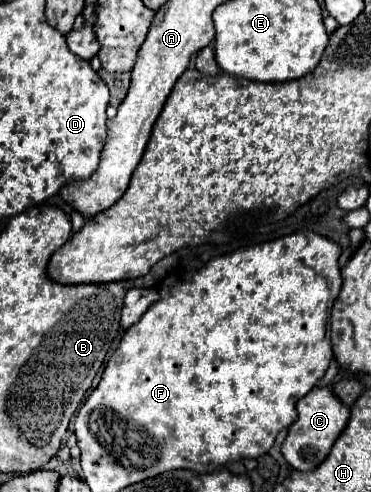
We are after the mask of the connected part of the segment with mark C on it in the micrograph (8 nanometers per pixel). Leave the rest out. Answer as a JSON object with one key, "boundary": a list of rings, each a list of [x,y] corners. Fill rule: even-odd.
{"boundary":[[[331,385],[327,387],[315,387],[305,397],[297,401],[297,421],[289,427],[289,433],[281,445],[281,453],[287,459],[291,467],[297,471],[311,471],[317,465],[323,463],[323,459],[329,455],[335,439],[341,435],[349,421],[349,407],[343,405],[339,399],[335,399],[335,393]]]}

